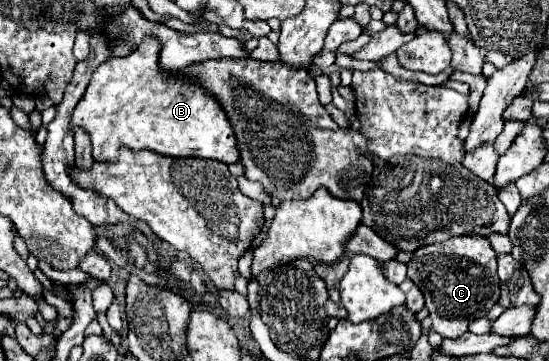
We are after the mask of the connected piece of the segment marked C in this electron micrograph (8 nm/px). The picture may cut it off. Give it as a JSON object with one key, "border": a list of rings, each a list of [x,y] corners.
{"border":[[[477,234],[451,236],[445,242],[421,246],[407,262],[407,278],[423,292],[433,330],[443,338],[459,338],[467,332],[467,324],[485,316],[499,300],[497,254],[487,238]]]}

